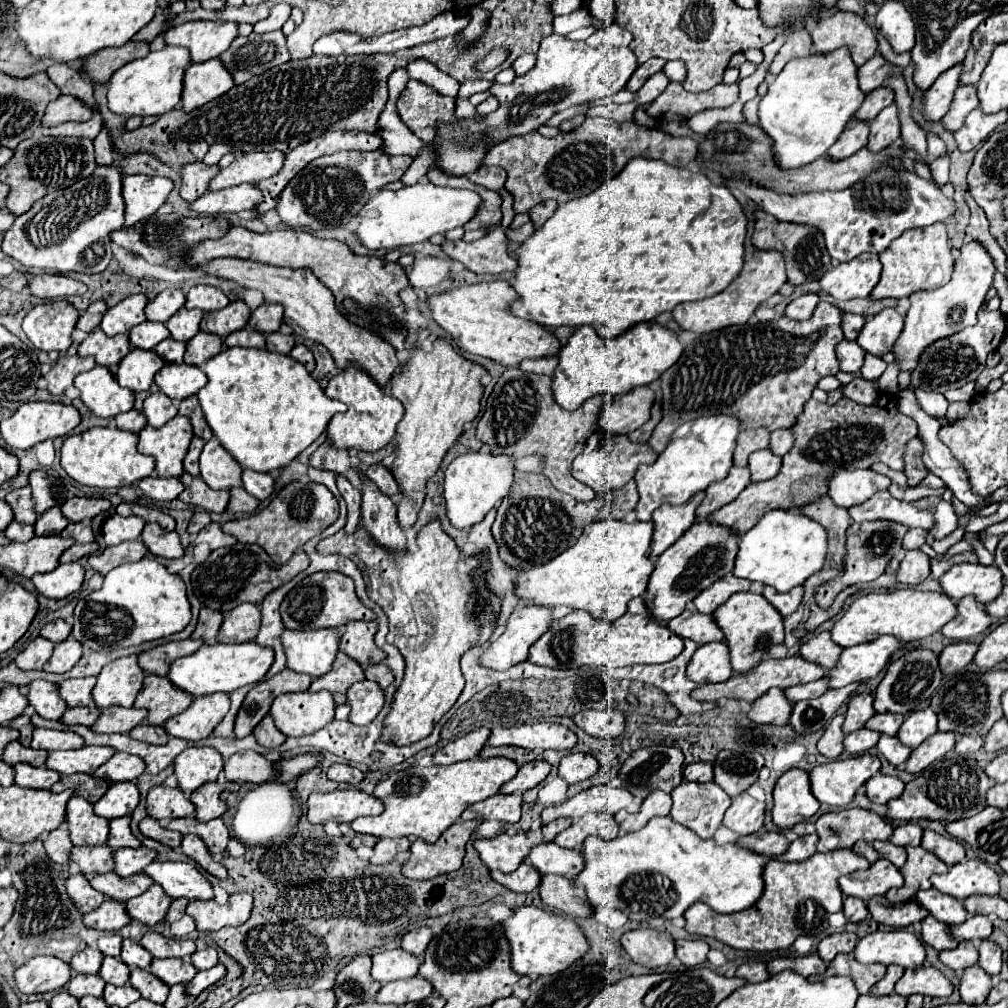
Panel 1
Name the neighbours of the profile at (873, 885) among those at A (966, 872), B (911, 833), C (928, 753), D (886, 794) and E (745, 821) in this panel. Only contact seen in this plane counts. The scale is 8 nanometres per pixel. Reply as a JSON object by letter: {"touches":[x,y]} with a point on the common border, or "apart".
{"A":"apart","B":"apart","C":"apart","D":"apart","E":"apart"}

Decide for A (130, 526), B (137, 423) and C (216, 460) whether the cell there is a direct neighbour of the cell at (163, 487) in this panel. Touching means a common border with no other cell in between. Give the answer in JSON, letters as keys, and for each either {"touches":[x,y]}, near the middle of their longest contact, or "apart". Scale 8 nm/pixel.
{"A":"apart","B":"apart","C":"apart"}

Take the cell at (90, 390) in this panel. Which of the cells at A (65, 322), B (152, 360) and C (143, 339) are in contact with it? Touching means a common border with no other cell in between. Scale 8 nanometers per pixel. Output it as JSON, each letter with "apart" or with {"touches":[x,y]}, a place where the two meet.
{"A":"apart","B":{"touches":[121,385]},"C":"apart"}

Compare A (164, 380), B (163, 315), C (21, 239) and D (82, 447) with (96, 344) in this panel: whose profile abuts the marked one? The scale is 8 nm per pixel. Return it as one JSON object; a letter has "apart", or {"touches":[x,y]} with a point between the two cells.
{"A":"apart","B":"apart","C":"apart","D":"apart"}

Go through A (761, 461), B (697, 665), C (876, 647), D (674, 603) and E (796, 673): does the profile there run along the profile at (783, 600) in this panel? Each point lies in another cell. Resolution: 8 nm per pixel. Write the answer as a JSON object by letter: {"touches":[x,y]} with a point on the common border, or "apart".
{"A":"apart","B":"apart","C":"apart","D":"apart","E":"apart"}

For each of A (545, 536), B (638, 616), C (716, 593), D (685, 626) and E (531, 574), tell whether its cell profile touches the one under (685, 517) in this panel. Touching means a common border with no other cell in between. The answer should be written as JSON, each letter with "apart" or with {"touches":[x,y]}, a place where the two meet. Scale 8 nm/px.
{"A":"apart","B":"apart","C":"apart","D":"apart","E":{"touches":[650,542]}}

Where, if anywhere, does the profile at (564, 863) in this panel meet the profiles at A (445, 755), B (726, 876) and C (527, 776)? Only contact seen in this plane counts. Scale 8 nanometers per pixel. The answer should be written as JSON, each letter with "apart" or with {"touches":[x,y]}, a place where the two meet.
{"A":"apart","B":{"touches":[583,867]},"C":"apart"}

